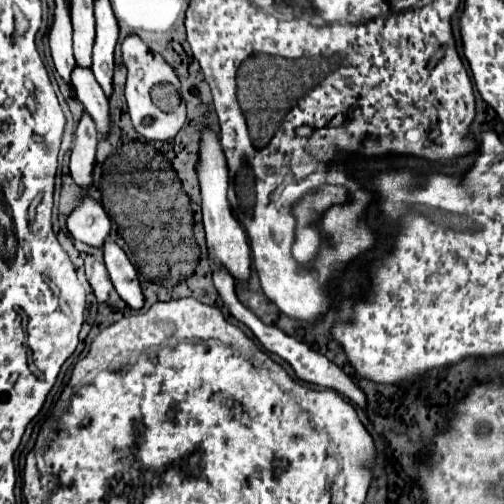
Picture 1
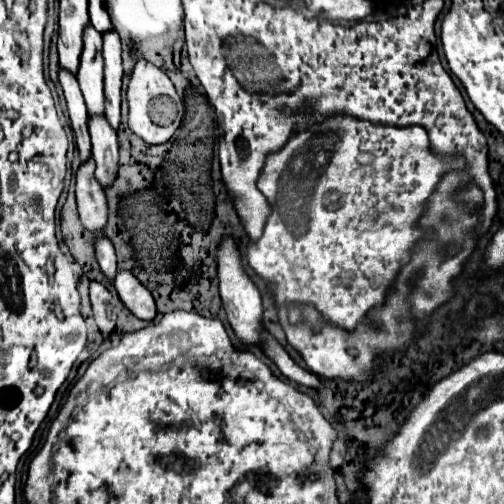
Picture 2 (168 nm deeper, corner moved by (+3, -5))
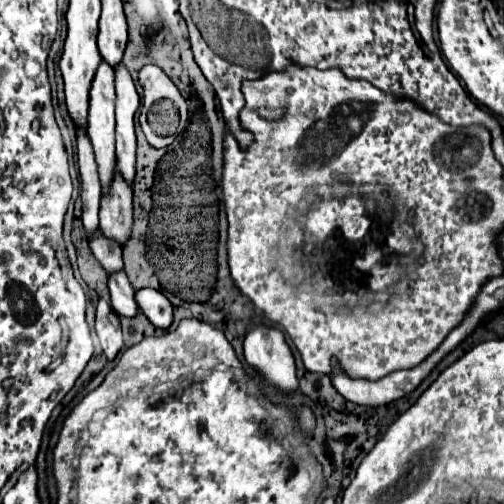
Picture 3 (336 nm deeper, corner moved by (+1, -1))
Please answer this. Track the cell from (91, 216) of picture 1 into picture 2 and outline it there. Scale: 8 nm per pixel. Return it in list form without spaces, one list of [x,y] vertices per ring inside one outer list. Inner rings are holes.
[[[96,236],[94,240],[94,250],[96,250],[96,260],[102,268],[102,272],[112,280],[116,274],[116,254],[114,254],[114,246],[106,236]]]

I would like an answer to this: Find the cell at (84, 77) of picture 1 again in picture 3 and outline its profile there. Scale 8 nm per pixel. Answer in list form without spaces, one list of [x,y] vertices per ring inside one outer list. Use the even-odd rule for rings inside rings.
[[[120,174],[114,176],[108,196],[100,204],[100,230],[106,238],[126,246],[132,232],[132,190],[126,186]]]

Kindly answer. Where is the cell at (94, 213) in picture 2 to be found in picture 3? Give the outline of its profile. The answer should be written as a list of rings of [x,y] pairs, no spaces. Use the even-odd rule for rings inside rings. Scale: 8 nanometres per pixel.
[[[96,232],[90,238],[90,250],[94,254],[94,258],[102,264],[102,268],[106,270],[106,274],[114,274],[124,270],[122,264],[122,248],[118,248],[118,244],[114,240],[108,240],[106,236],[102,236],[100,232]]]

